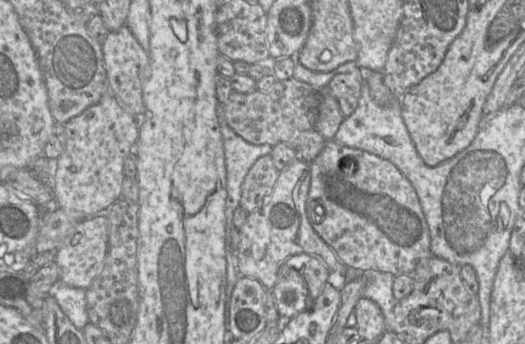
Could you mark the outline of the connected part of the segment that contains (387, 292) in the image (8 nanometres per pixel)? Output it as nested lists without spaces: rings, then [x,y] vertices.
[[[348,268],[345,274],[346,281],[362,275],[365,279],[363,297],[375,302],[381,309],[388,328],[393,326],[393,309],[396,299],[393,296],[394,275],[380,271],[360,271]]]

